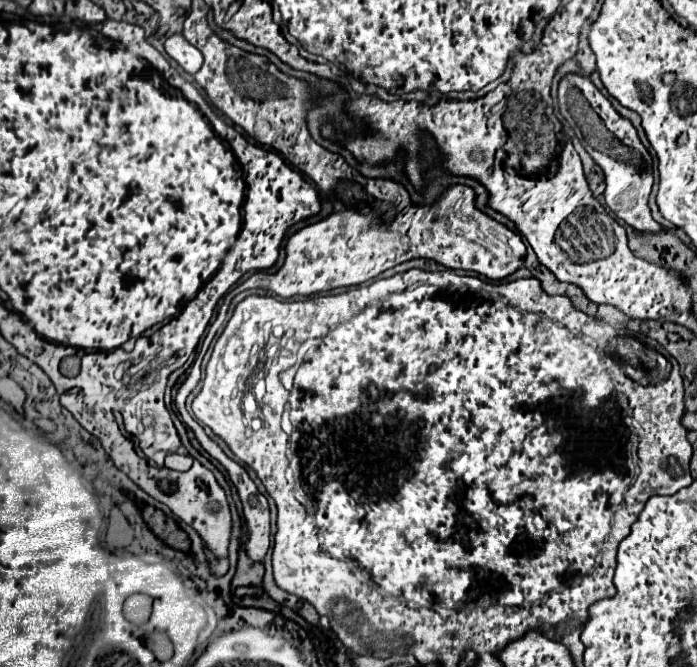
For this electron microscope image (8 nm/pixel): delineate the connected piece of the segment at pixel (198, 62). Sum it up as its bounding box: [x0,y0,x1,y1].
[166,34,202,74]

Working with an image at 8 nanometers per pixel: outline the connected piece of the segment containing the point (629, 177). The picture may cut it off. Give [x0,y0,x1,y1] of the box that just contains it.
[582,142,664,234]

